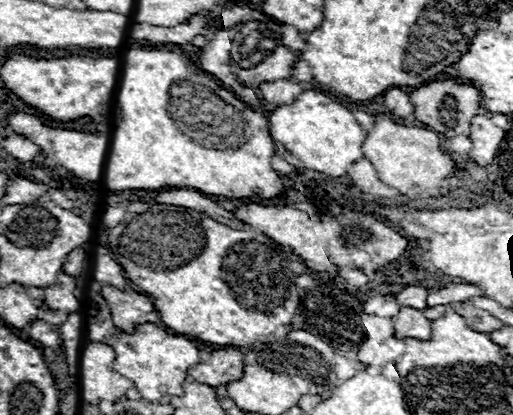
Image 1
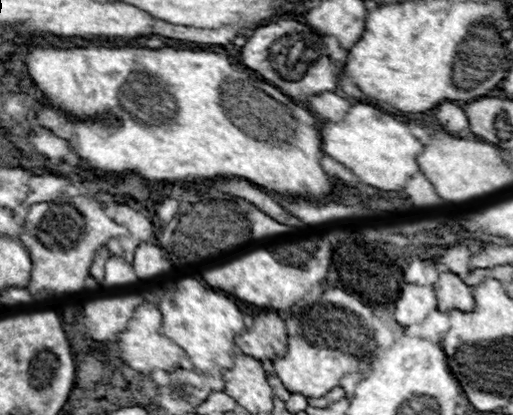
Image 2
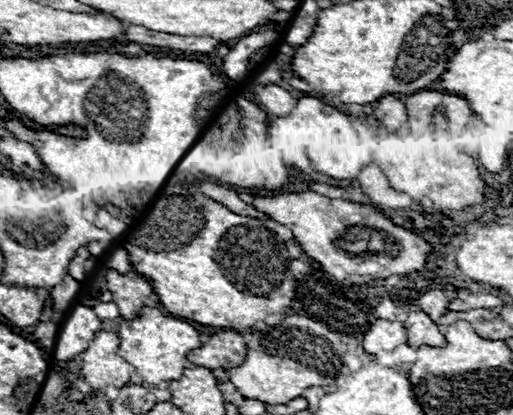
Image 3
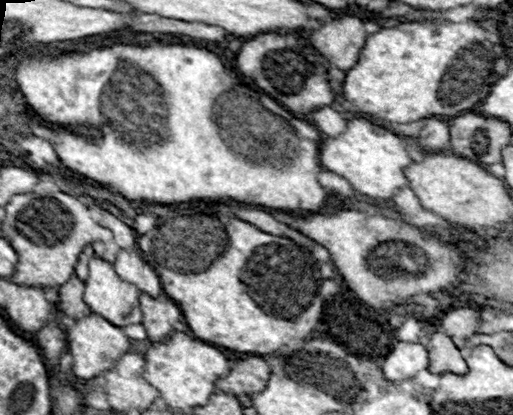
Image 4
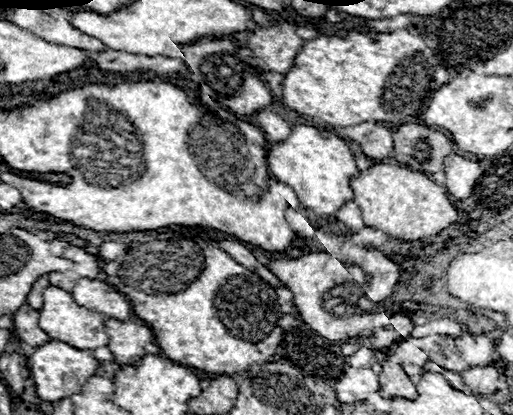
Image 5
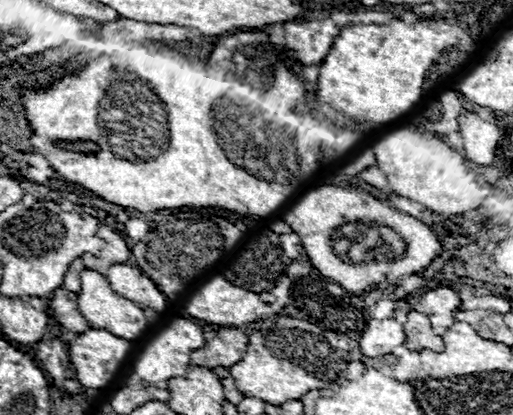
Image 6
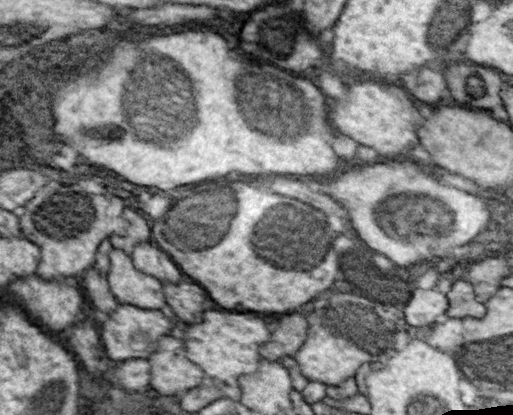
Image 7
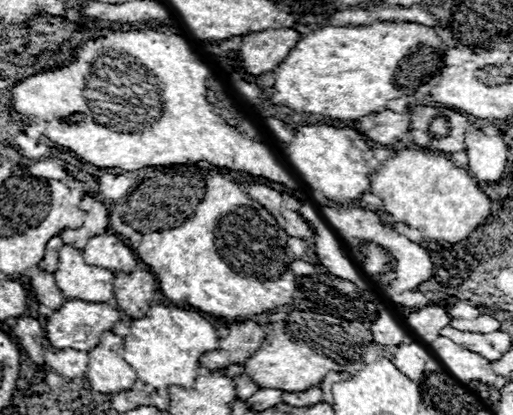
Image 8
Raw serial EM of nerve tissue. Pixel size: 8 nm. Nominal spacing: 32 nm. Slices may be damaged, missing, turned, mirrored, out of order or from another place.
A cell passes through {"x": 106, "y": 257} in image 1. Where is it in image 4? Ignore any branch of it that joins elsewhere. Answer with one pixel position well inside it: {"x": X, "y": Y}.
{"x": 132, "y": 267}

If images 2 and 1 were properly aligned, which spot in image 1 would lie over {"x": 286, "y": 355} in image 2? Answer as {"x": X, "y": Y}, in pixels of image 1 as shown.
{"x": 242, "y": 380}

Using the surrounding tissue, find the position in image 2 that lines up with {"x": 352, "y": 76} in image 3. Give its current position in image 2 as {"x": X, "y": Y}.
{"x": 406, "y": 83}

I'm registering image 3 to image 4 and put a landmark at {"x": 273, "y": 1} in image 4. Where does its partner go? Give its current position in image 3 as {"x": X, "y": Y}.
{"x": 253, "y": 2}

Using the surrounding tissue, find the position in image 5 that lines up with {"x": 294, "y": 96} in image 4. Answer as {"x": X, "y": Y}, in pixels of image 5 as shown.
{"x": 235, "y": 98}

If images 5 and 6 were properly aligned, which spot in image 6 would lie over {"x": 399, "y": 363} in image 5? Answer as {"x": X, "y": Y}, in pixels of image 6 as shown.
{"x": 422, "y": 313}

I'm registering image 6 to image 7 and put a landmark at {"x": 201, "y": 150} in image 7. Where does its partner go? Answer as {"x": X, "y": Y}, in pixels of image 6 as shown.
{"x": 178, "y": 178}

